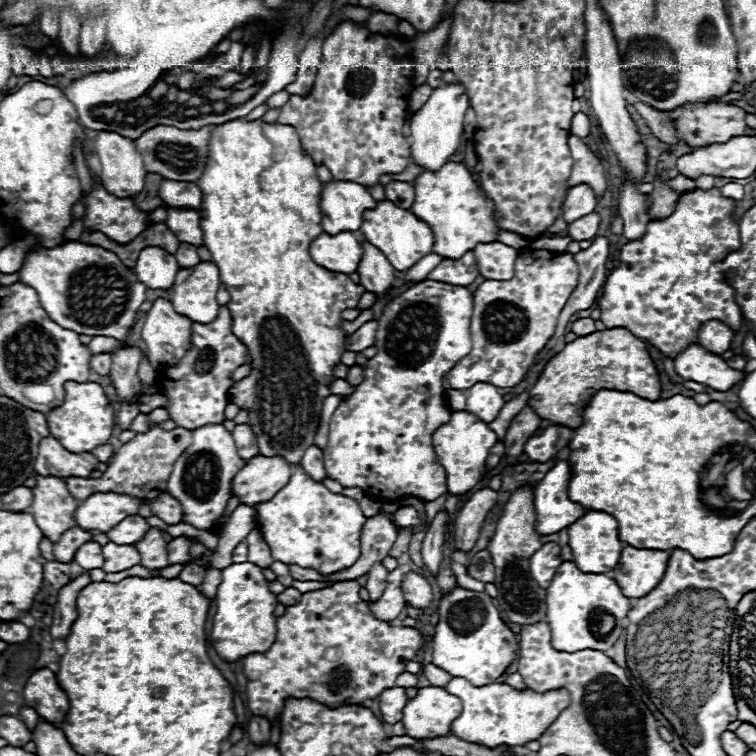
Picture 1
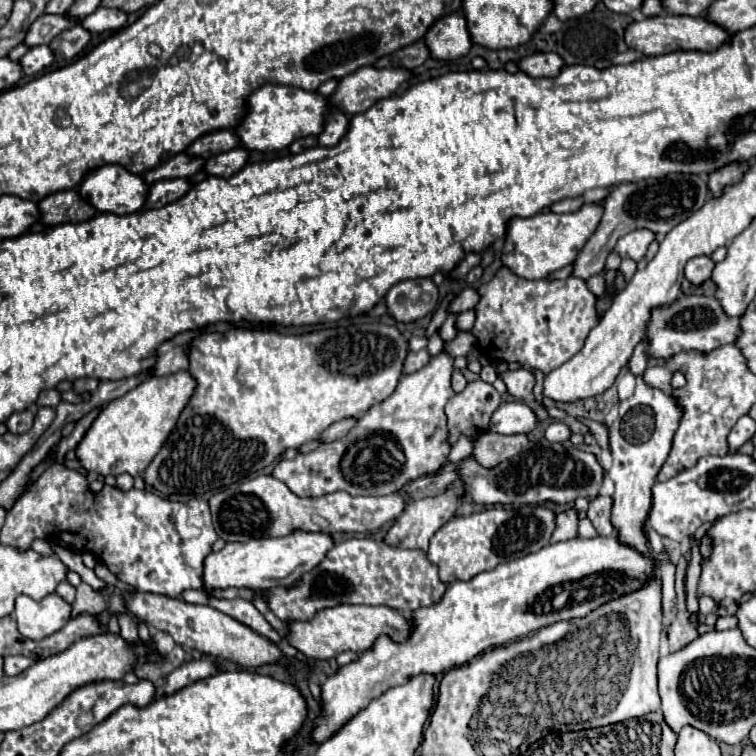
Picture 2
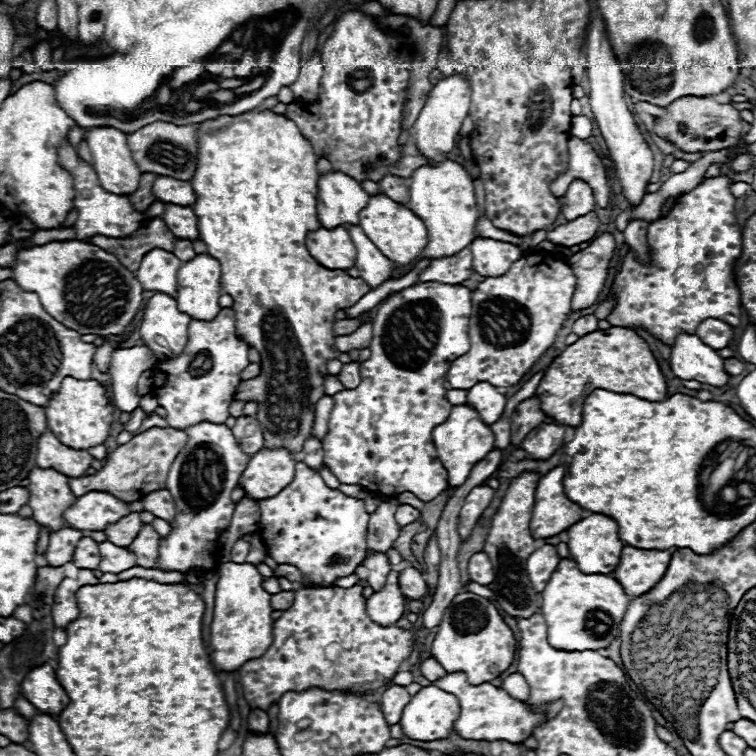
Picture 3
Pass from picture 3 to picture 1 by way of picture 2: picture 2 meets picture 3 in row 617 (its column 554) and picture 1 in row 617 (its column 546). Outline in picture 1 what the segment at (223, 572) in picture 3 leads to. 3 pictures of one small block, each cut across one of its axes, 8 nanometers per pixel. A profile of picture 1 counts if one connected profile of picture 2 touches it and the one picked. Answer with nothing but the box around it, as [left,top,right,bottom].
[212,562,276,662]

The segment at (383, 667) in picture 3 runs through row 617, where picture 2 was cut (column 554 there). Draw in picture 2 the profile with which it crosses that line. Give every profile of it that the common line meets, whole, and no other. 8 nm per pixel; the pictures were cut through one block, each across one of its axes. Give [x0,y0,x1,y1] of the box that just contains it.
[472,268,598,374]

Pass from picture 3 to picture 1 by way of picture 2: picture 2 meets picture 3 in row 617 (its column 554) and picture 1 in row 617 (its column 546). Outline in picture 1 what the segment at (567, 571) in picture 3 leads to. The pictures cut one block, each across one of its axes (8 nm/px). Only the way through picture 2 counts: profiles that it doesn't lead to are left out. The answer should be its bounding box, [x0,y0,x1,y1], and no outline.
[546,562,630,652]

